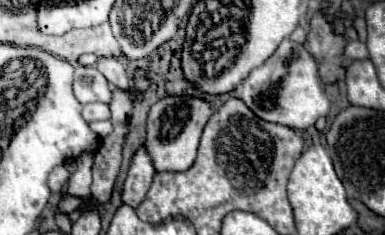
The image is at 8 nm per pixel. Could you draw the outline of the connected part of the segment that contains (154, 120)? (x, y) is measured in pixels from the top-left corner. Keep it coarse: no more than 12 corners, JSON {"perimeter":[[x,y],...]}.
{"perimeter":[[159,99],[145,149],[157,173],[193,167],[211,107]]}

